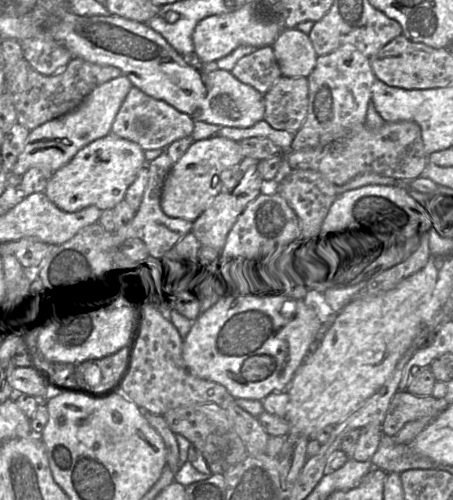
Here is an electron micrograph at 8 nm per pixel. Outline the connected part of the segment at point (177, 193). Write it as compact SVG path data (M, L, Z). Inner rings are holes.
M220 135L194 141L185 154L174 163L165 178L161 193L161 208L171 218L194 222L222 191L227 174L245 158L238 142Z

